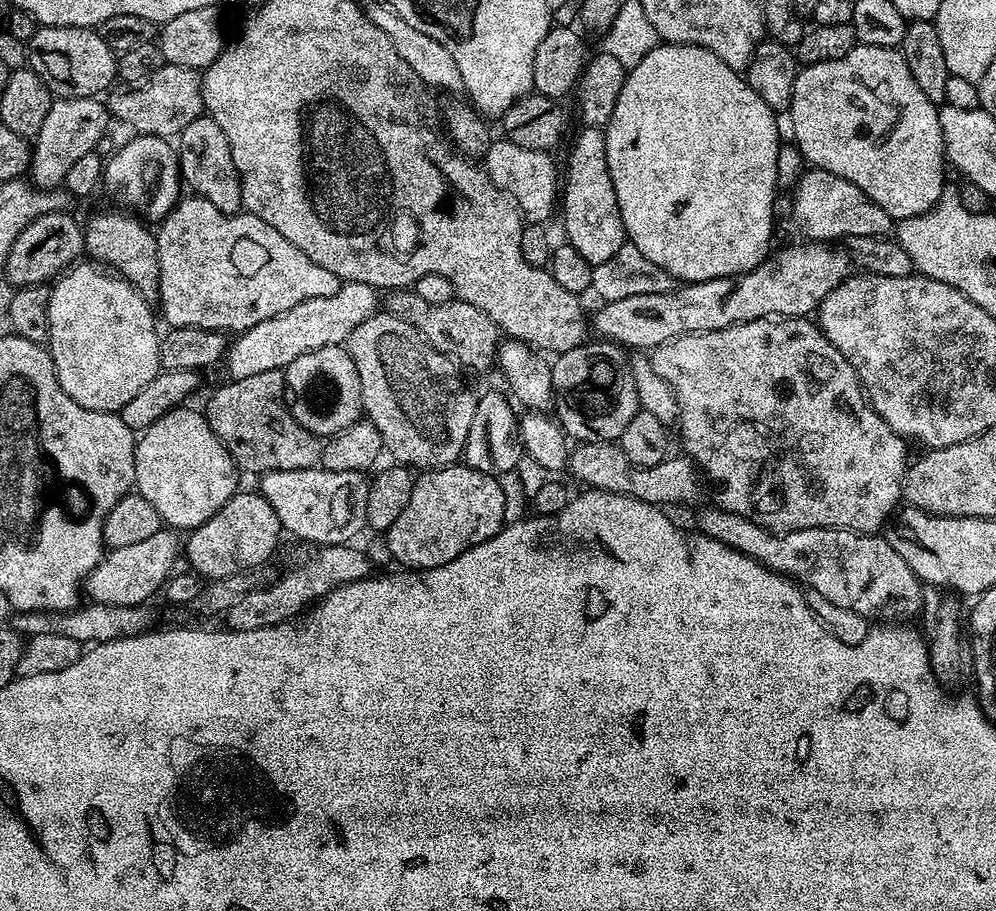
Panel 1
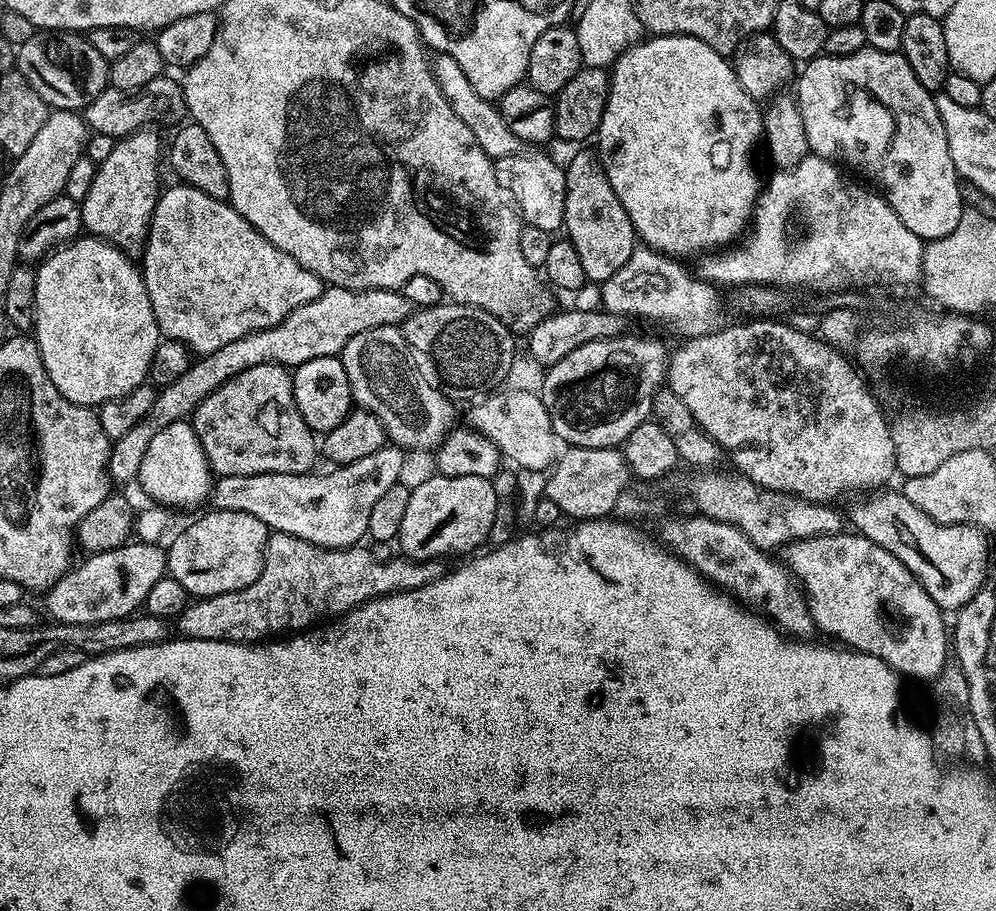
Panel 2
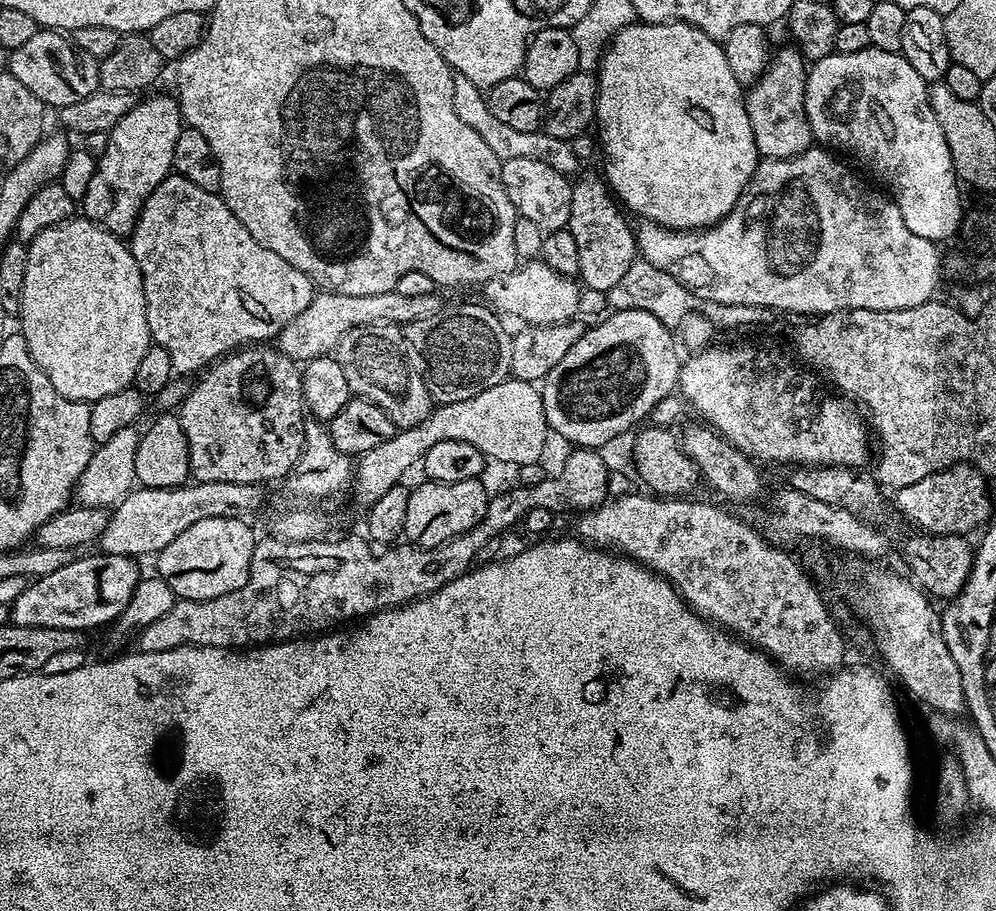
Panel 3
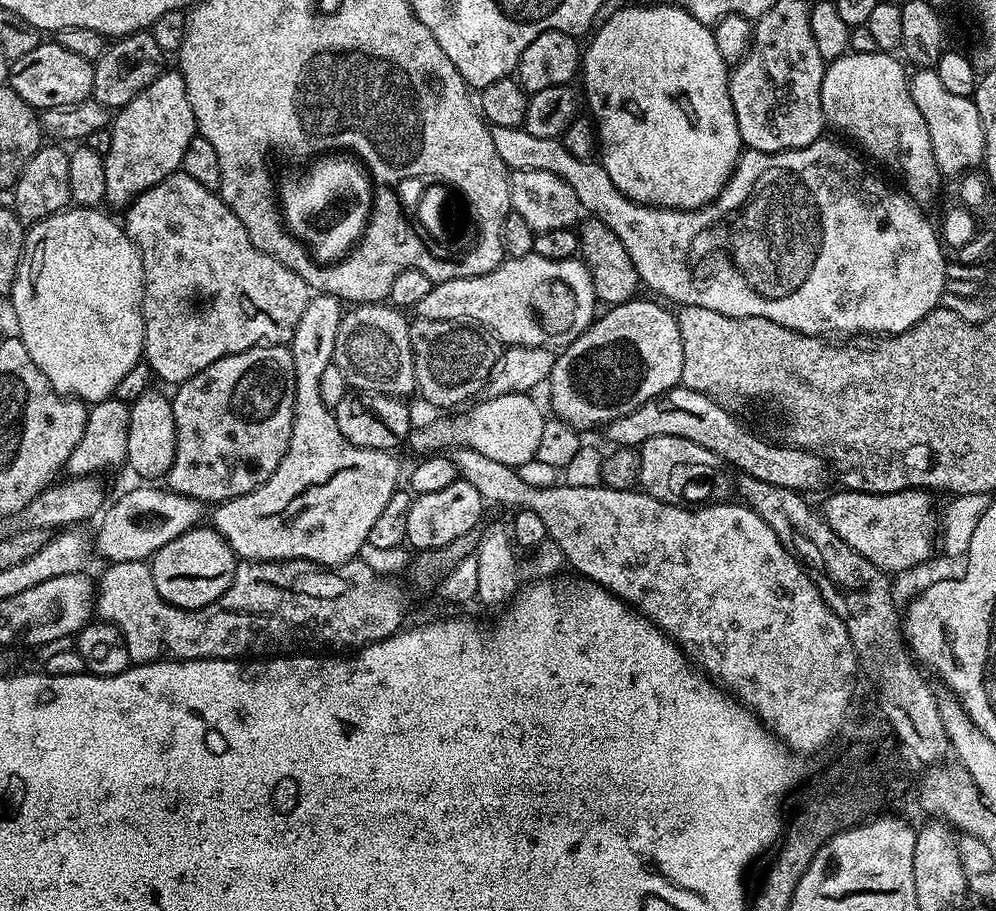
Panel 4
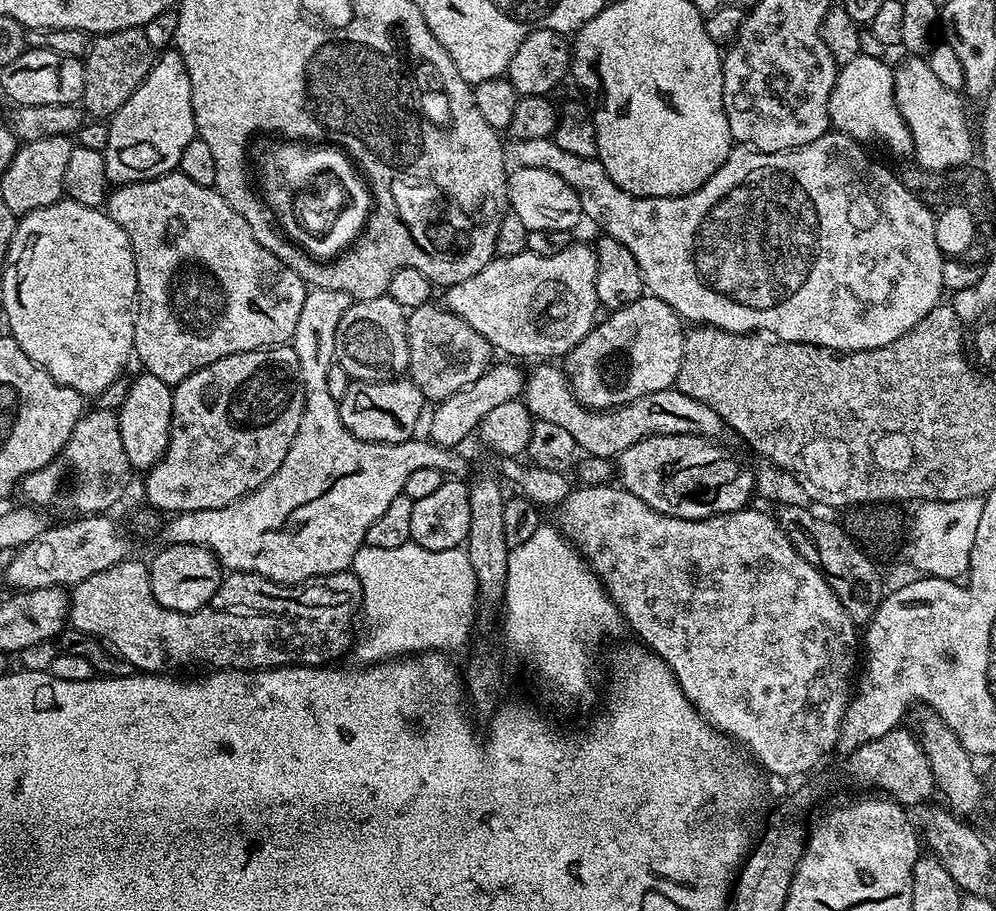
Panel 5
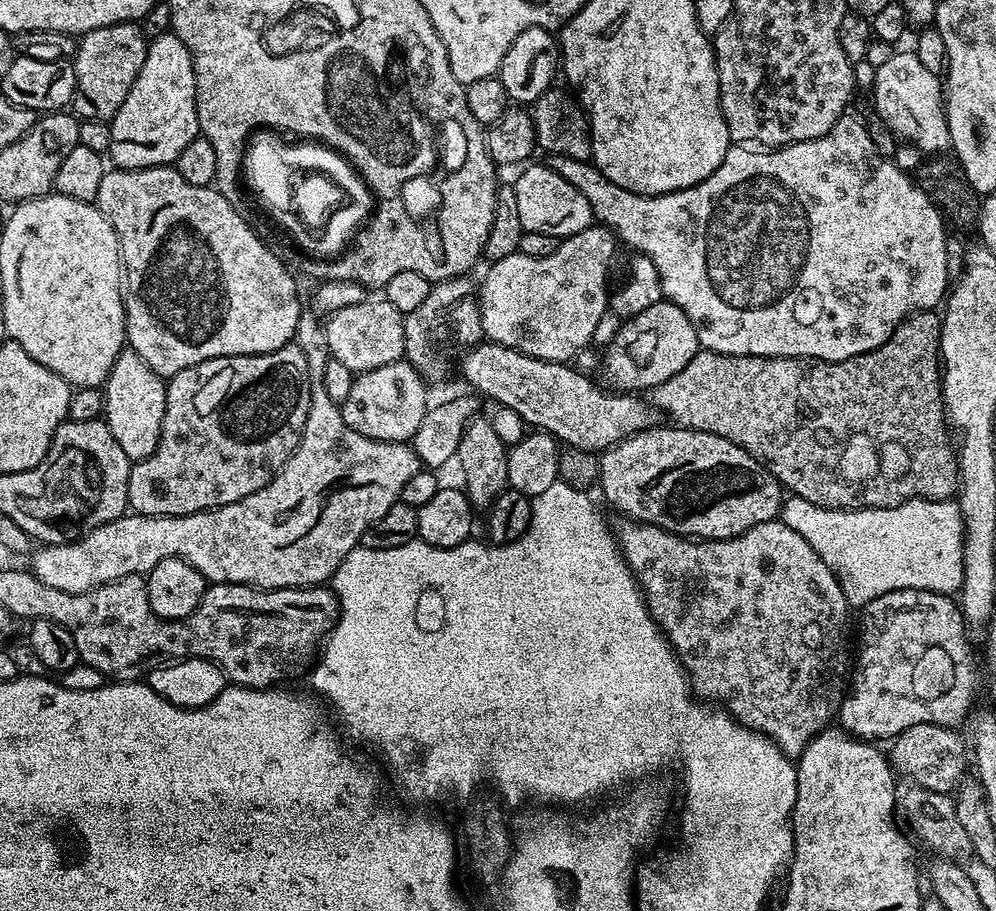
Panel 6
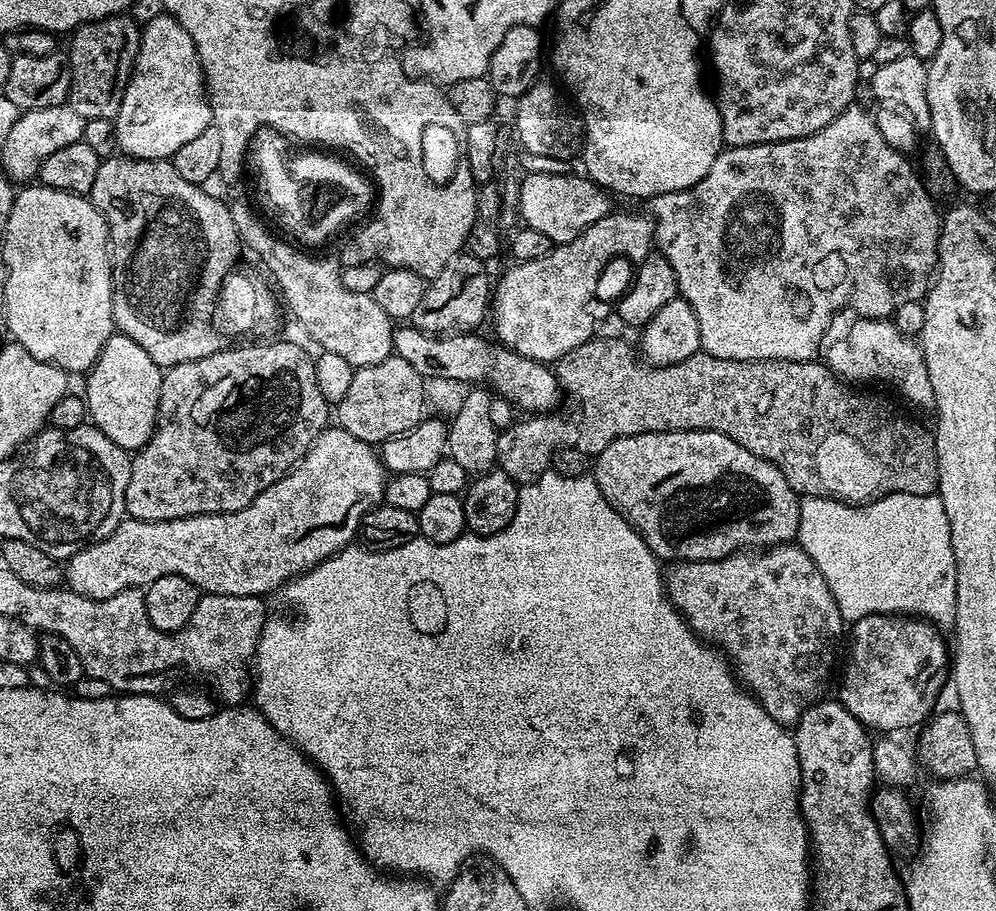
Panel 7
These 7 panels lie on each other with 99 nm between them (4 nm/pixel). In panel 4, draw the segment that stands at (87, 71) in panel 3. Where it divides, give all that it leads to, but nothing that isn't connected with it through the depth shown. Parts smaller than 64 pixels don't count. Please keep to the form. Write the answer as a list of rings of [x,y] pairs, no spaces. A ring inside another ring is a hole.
[[[41,42],[30,54],[8,65],[7,87],[12,88],[32,108],[43,110],[50,106],[70,106],[89,99],[94,82],[93,61],[80,57],[66,46],[55,42]]]

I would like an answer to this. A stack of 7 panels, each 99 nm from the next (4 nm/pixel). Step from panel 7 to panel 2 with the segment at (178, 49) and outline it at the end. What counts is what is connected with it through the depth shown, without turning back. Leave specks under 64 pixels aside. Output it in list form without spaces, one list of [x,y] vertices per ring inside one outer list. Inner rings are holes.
[[[137,130],[130,136],[117,139],[110,158],[97,164],[94,182],[86,198],[79,201],[80,223],[83,231],[97,240],[113,244],[129,258],[144,254],[148,227],[160,199],[160,136],[156,130]]]

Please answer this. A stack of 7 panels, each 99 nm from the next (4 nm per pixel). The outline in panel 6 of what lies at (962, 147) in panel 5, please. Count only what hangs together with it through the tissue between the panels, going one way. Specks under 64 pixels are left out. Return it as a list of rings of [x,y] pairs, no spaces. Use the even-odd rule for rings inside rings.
[[[893,51],[891,58],[878,66],[870,85],[872,91],[872,104],[876,107],[876,112],[880,116],[884,116],[884,120],[901,136],[904,140],[909,140],[916,148],[928,152],[924,154],[936,154],[932,152],[940,152],[947,149],[950,145],[950,130],[946,122],[946,114],[944,113],[944,89],[942,80],[939,75],[930,70],[926,70],[926,66],[922,66],[922,62],[918,62],[915,51],[900,52]]]

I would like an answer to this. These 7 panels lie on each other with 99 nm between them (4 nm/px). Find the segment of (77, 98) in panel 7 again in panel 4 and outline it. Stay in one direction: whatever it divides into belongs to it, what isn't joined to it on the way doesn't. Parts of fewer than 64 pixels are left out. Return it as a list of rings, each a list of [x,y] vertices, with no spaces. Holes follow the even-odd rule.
[[[151,31],[132,32],[129,36],[121,36],[115,42],[109,43],[105,47],[103,54],[94,62],[94,82],[92,83],[91,99],[96,100],[103,108],[109,110],[119,110],[125,108],[150,82],[154,82],[166,70],[166,54],[154,42]]]

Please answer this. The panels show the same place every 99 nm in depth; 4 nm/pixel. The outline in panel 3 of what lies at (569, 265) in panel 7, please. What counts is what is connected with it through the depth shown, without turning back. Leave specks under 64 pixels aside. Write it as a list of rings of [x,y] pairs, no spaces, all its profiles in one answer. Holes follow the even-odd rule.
[[[524,262],[505,276],[495,276],[483,285],[483,299],[501,317],[517,316],[525,325],[567,324],[578,313],[578,298],[582,288],[573,277],[554,274],[543,262]],[[321,291],[313,295],[310,306],[288,323],[279,336],[276,337],[275,347],[297,362],[307,362],[327,356],[340,343],[347,332],[362,326],[378,326],[379,324],[398,324],[407,326],[422,318],[430,318],[442,311],[439,295],[436,292],[407,296],[397,292],[386,294],[338,294],[337,292]]]

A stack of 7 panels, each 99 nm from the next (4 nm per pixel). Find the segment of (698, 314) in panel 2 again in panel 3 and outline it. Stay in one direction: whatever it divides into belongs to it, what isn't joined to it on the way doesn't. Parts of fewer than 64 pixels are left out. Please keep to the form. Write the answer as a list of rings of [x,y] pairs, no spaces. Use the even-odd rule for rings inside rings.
[[[642,258],[636,259],[631,264],[630,268],[626,270],[625,277],[616,286],[612,287],[607,294],[609,307],[613,311],[646,310],[648,313],[654,314],[663,325],[673,330],[680,326],[683,318],[688,316],[689,313],[697,311],[701,311],[704,317],[717,329],[728,328],[732,330],[756,324],[772,324],[780,318],[780,314],[773,308],[701,301],[672,275],[658,270],[656,266],[650,265]]]

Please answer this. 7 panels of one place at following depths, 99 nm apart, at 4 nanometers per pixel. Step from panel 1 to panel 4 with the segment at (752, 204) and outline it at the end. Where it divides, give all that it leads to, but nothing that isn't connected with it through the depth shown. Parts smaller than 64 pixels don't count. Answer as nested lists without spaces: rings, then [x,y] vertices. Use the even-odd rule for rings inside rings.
[[[671,2],[652,4],[649,8],[620,8],[604,25],[602,24],[591,33],[592,41],[589,42],[588,48],[586,44],[582,52],[582,80],[584,76],[582,92],[586,97],[587,111],[589,108],[593,112],[591,115],[594,117],[595,135],[598,137],[599,163],[603,164],[606,174],[610,174],[610,182],[614,182],[614,186],[618,186],[618,190],[622,190],[622,194],[629,196],[635,204],[649,204],[652,208],[677,210],[704,207],[715,200],[716,195],[728,185],[728,180],[735,172],[736,163],[740,161],[742,155],[738,118],[734,114],[728,89],[730,68],[724,63],[722,54],[718,54],[712,28],[698,22],[698,18],[694,18],[686,10],[676,8]]]

